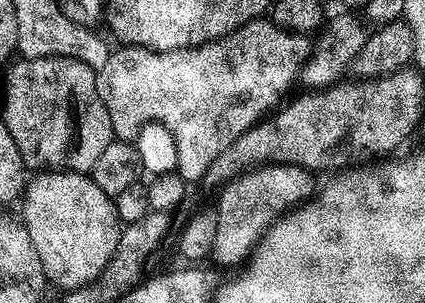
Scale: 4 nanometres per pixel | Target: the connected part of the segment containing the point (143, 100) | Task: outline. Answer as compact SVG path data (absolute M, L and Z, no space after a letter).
M258 18L223 38L194 48L157 52L154 48L114 47L107 62L96 69L97 89L103 106L107 106L107 114L111 114L114 137L132 141L144 124L158 120L175 138L179 150L176 172L187 182L201 182L207 174L207 166L211 166L227 146L234 144L248 128L254 127L286 99L285 91L296 80L298 83L301 67L310 51L308 35L288 32L272 19Z

